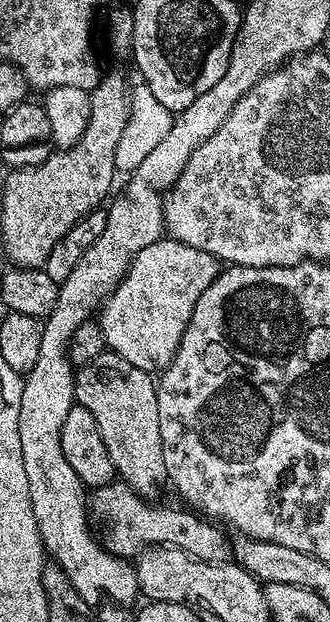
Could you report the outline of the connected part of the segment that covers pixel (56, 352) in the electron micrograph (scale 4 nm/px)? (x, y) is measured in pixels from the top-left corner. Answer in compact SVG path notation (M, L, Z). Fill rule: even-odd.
M240 17L224 77L220 77L220 81L216 81L216 85L212 85L208 93L200 93L200 97L196 97L196 101L192 101L188 109L173 116L173 123L164 141L149 153L136 170L137 177L142 179L131 181L130 203L114 203L108 207L104 233L100 233L92 249L88 249L88 253L80 257L80 265L76 265L76 269L72 269L72 273L68 273L68 277L59 286L56 305L42 323L40 357L36 357L36 365L32 365L32 369L25 372L23 378L23 397L18 410L20 453L24 453L24 473L28 477L32 513L38 522L38 535L49 554L50 551L54 554L51 555L53 560L64 569L80 597L84 597L84 601L91 605L101 604L102 598L118 605L130 605L134 598L139 598L140 592L135 564L129 558L111 554L96 538L88 522L87 488L76 475L76 469L72 469L72 465L68 465L64 457L64 417L68 417L68 409L76 406L76 371L70 356L73 334L109 299L114 288L126 276L126 270L130 268L136 253L163 238L163 202L160 200L160 191L158 195L157 189L146 179L177 179L194 150L220 127L228 113L232 113L236 104L268 69L284 63L287 57L303 54L294 35L282 37L278 33L254 33L254 29L262 25L268 25L268 21L262 23L262 17Z

